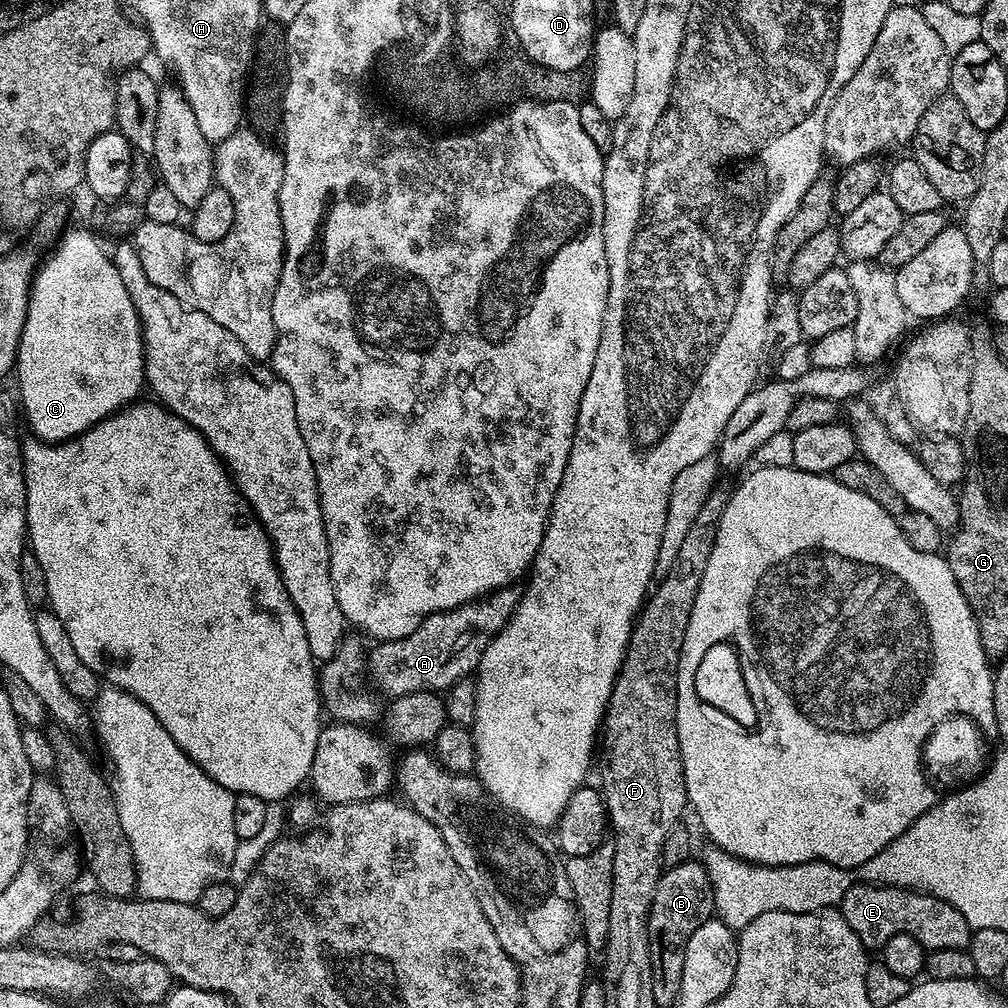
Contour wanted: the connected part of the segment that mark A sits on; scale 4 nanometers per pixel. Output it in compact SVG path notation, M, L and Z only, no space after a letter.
M509 586L499 588L488 596L481 596L478 600L471 600L469 604L458 606L454 610L446 610L438 614L430 614L414 630L414 634L406 634L406 638L386 640L375 645L376 649L369 651L366 656L366 672L372 680L388 695L388 698L409 696L415 692L435 692L447 690L459 680L471 677L480 667L480 659L490 646L490 642L503 630L506 622L516 613L520 604L522 592L519 587Z

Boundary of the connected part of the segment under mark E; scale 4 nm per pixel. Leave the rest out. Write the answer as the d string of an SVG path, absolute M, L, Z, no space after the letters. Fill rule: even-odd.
M856 882L842 898L838 910L846 918L850 930L858 934L865 949L883 949L884 943L894 934L905 932L914 938L926 950L934 948L967 949L972 941L973 929L969 928L966 918L958 914L954 906L942 902L937 896L928 896L925 892L910 892L907 888L877 886L872 882Z

